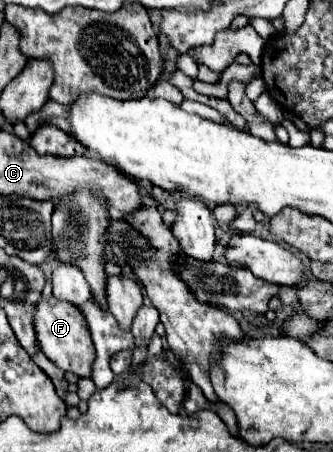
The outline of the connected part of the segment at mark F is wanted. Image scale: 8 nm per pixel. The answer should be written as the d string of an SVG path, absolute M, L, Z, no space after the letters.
M41 298L35 306L35 332L45 356L63 372L73 372L79 378L91 378L91 364L95 362L95 348L91 348L91 332L83 324L83 312L71 302L59 302L57 298Z

